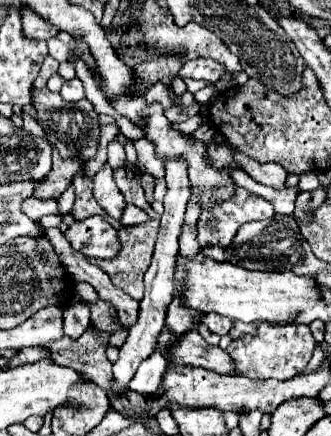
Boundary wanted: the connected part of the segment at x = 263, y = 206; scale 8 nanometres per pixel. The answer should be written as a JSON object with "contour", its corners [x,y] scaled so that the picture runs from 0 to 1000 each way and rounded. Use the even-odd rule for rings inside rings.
{"contour":[[[716,429],[710,443],[680,456],[680,461],[656,461],[650,475],[625,479],[625,484],[607,484],[601,493],[601,507],[595,507],[595,553],[601,553],[601,567],[619,571],[619,567],[644,567],[644,562],[662,562],[662,567],[692,567],[704,544],[716,539],[722,521],[734,511],[752,511],[752,507],[789,507],[789,502],[819,502],[831,493],[825,484],[825,470],[782,452],[782,447],[764,447],[758,438],[746,433],[728,433]]]}

